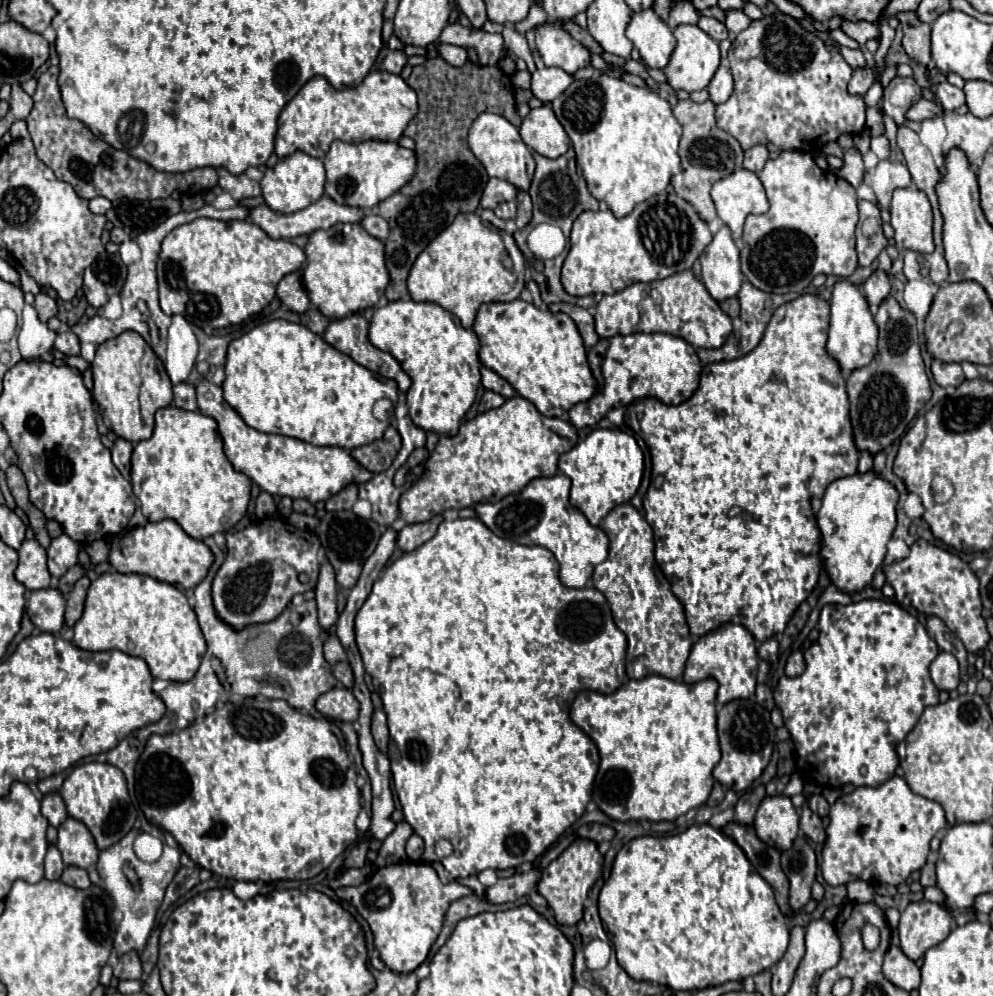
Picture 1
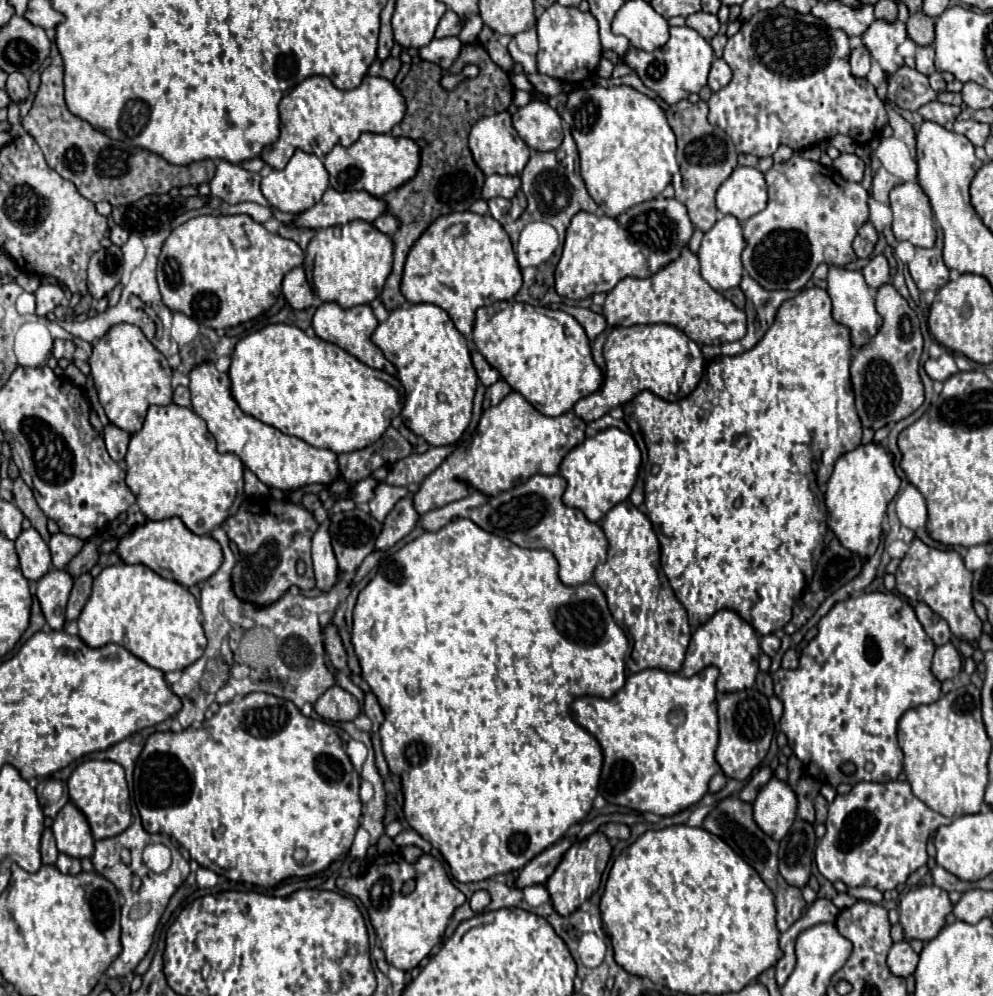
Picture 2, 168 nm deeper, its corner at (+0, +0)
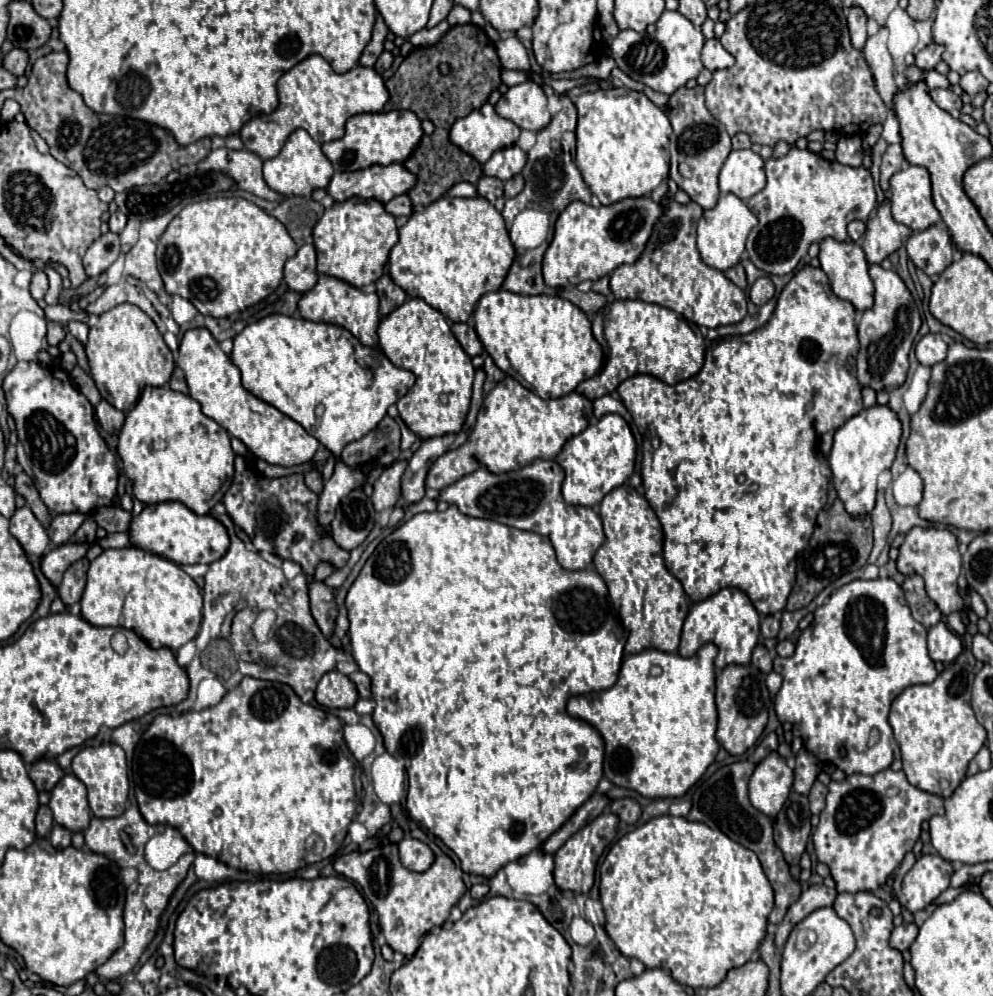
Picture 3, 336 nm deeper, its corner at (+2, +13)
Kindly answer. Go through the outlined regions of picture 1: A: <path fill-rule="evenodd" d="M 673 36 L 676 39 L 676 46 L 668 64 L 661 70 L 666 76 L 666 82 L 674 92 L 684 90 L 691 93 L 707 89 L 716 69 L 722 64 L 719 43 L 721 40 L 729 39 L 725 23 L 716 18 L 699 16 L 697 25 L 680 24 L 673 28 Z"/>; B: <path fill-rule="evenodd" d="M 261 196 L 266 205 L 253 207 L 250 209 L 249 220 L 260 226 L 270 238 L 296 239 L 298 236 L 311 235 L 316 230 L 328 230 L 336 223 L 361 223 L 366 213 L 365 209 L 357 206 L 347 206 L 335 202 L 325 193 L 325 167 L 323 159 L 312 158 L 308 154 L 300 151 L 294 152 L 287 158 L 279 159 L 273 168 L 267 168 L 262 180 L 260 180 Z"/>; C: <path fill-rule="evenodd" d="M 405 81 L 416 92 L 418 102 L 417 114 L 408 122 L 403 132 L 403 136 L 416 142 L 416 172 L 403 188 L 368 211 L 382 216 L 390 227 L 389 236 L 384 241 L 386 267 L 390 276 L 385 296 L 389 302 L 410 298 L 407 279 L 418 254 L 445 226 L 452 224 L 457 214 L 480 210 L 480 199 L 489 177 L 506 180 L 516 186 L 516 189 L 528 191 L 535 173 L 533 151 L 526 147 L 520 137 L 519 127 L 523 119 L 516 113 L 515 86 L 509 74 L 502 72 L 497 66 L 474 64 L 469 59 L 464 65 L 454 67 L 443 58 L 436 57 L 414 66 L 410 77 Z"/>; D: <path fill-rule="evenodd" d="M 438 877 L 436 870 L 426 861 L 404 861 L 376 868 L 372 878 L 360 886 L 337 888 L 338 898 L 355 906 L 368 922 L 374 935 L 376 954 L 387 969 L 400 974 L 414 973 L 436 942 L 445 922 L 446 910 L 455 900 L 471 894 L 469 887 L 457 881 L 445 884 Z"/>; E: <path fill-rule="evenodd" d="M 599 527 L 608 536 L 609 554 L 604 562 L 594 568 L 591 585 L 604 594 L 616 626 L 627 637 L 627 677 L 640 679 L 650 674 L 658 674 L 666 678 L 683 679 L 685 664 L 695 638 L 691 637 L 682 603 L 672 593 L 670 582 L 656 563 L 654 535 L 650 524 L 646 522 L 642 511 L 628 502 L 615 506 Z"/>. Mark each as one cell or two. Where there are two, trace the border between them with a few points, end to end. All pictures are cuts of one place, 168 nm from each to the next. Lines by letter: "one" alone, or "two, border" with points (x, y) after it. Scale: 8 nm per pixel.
A: two, border (697, 24), (707, 33), (718, 43)
B: two, border (324, 192), (315, 201), (290, 213), (283, 213), (266, 205)
C: two, border (518, 127), (503, 115), (488, 111), (483, 111), (471, 122), (466, 141), (488, 177)
D: one
E: one

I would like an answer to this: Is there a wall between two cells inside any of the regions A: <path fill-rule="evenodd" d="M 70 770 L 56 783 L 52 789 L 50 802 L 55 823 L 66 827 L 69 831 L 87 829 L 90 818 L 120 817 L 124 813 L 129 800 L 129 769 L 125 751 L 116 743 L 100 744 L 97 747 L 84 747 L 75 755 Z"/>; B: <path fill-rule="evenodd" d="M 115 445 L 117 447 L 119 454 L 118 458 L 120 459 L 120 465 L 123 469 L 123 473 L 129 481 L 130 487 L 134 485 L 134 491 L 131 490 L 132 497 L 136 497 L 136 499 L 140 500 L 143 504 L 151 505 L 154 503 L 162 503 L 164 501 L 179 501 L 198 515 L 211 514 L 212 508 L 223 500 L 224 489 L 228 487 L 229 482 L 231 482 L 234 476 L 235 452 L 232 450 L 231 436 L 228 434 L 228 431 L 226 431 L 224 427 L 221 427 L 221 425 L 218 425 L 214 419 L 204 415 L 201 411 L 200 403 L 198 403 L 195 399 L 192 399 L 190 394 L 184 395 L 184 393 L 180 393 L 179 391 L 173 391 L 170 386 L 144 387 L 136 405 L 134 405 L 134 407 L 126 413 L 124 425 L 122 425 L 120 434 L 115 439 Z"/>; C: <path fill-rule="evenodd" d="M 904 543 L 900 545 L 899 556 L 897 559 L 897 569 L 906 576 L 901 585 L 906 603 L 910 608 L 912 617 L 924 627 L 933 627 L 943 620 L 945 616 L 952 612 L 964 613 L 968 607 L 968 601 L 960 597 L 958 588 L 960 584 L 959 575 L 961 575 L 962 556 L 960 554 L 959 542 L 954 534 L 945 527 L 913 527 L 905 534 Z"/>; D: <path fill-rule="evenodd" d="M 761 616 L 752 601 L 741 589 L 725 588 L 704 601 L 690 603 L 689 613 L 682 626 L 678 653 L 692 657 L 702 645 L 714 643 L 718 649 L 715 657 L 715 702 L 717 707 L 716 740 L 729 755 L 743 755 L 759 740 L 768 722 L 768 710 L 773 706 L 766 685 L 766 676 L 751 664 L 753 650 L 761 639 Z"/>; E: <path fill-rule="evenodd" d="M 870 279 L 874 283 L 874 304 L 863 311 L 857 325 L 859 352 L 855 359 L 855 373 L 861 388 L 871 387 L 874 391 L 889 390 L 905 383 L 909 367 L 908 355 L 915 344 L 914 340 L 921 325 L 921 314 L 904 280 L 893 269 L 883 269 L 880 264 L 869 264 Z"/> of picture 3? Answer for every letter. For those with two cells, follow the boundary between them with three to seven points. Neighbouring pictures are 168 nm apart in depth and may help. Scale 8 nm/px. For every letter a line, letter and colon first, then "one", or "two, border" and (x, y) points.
A: two, border (70, 770), (85, 787), (87, 802), (93, 816)
B: one
C: two, border (906, 576), (916, 573), (923, 580), (925, 593), (944, 616)
D: two, border (750, 664), (726, 664), (717, 670)
E: one

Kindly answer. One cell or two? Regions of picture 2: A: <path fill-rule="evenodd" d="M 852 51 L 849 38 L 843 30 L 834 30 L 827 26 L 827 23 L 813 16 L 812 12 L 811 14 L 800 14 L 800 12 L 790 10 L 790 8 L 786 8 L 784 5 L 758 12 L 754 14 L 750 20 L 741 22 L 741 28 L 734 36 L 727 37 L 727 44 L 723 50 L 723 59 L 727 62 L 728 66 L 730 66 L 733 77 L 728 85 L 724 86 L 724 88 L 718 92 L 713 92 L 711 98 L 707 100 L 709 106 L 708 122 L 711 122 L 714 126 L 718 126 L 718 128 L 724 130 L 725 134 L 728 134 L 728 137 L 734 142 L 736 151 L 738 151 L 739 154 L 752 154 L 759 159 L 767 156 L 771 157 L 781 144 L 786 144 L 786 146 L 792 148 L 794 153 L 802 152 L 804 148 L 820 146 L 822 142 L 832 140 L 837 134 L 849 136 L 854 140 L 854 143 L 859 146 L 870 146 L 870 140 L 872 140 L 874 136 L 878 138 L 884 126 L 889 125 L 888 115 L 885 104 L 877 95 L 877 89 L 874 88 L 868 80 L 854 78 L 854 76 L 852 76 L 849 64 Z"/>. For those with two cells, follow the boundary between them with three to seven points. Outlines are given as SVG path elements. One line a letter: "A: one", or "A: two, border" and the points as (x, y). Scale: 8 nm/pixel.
A: one

